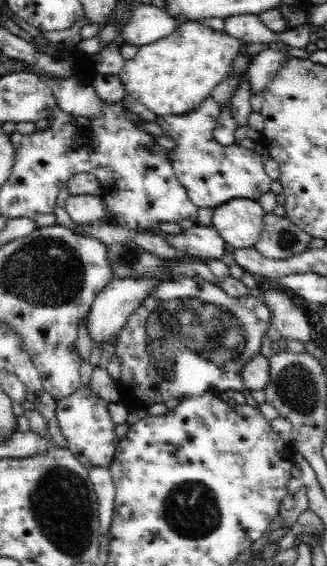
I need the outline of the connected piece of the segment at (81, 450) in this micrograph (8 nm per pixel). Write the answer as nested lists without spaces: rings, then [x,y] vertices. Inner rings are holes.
[[[82,385],[76,388],[74,393],[68,394],[68,397],[57,400],[56,416],[68,440],[70,454],[84,468],[109,467],[114,459],[119,439],[115,436],[115,425],[110,419],[107,404],[92,388]]]

